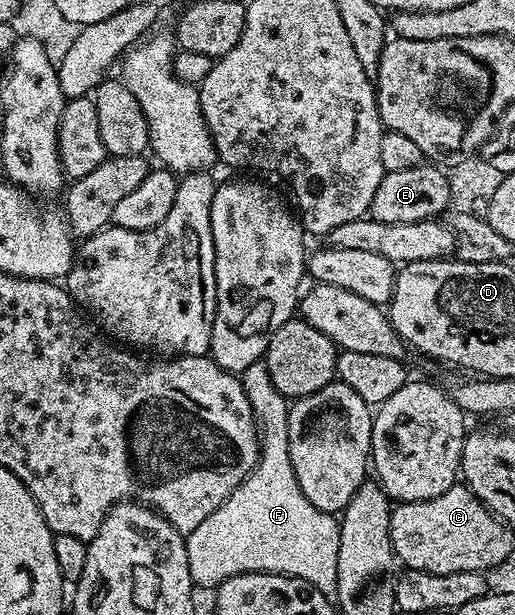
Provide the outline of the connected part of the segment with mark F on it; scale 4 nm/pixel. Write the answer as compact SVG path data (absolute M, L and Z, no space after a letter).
M264 359L252 362L251 366L247 366L245 370L240 372L239 379L247 396L247 402L251 404L253 418L257 421L261 455L257 458L257 465L249 472L249 477L243 480L239 487L214 512L207 514L207 518L203 518L203 522L199 522L199 526L195 526L195 530L191 530L185 536L187 566L191 570L191 578L198 589L209 588L209 590L213 590L216 589L217 585L222 584L224 580L231 578L235 574L243 574L244 572L278 572L281 576L303 578L311 586L315 586L321 591L324 596L332 597L337 591L337 563L339 562L339 530L341 529L341 525L334 513L319 510L315 506L311 506L311 502L307 502L307 498L295 478L295 470L291 466L291 442L289 441L290 401L283 394L279 394L279 390L275 390L275 382L271 382L271 374L267 370Z

